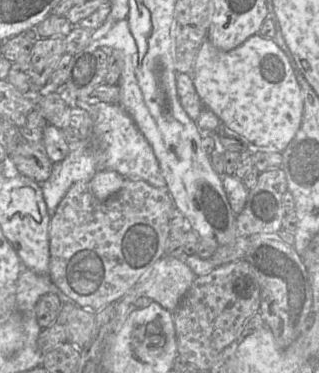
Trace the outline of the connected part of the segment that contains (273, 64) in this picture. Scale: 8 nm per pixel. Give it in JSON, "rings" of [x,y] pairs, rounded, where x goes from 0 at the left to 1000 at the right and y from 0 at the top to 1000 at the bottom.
{"rings":[[[799,91],[708,139],[668,123],[646,102],[614,147],[599,209],[636,282],[665,295],[718,346],[803,391],[884,410],[940,343],[950,311],[940,233],[897,147],[850,102]]]}

